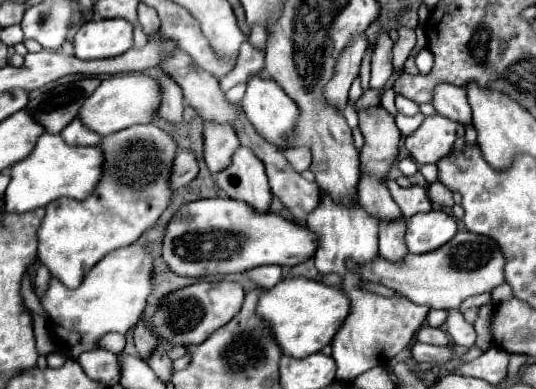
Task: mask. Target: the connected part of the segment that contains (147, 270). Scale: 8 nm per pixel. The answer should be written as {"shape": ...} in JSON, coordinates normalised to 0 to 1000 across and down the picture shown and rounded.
{"shape":[[[241,627],[200,653],[155,720],[144,746],[121,740],[110,720],[95,715],[84,761],[76,766],[80,792],[99,823],[99,848],[110,874],[129,889],[136,920],[159,900],[181,895],[181,874],[200,853],[233,859],[256,833],[271,797],[274,766],[285,751],[285,658],[282,638],[267,627]]]}

